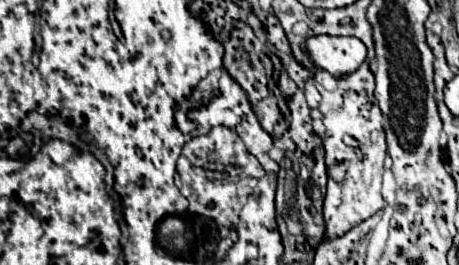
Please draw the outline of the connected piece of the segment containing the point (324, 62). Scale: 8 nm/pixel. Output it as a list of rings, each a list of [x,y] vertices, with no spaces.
[[[343,40],[341,44],[323,44],[321,48],[309,48],[307,52],[311,56],[311,60],[325,72],[329,72],[331,76],[343,76],[349,72],[355,72],[361,62],[367,56],[367,48],[361,40]]]

